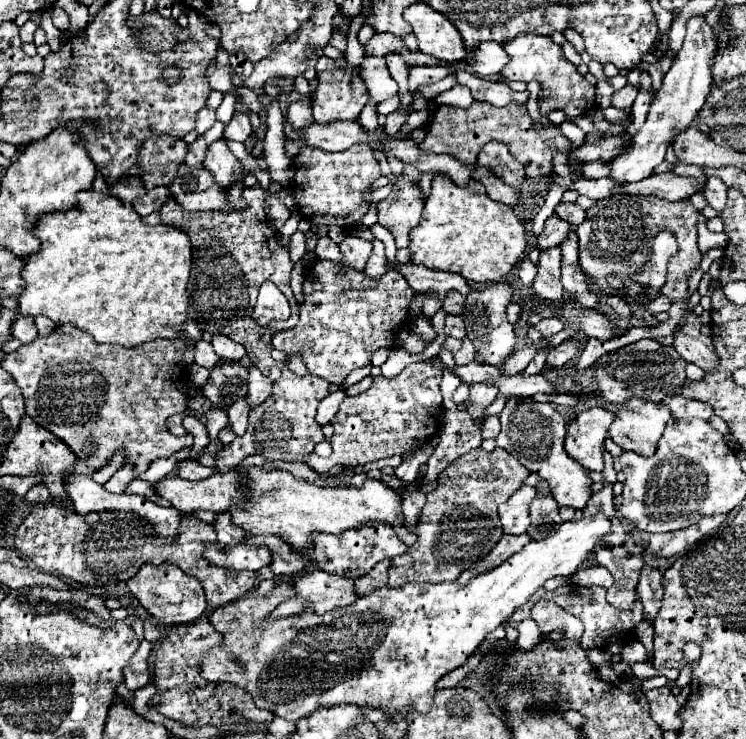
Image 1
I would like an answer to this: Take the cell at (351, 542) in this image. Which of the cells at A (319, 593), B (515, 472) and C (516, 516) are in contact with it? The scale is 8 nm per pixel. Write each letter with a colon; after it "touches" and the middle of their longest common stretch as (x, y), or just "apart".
A: touches (335, 575)
B: touches (401, 554)
C: apart

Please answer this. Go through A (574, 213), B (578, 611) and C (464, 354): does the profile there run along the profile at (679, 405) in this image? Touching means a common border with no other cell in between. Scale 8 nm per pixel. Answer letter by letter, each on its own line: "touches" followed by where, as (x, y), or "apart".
A: apart
B: apart
C: apart

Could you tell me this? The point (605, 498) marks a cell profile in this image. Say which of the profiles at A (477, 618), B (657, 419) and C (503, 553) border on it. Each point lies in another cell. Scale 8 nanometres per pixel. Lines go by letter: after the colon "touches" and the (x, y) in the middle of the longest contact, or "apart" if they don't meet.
A: touches (600, 512)
B: apart
C: apart

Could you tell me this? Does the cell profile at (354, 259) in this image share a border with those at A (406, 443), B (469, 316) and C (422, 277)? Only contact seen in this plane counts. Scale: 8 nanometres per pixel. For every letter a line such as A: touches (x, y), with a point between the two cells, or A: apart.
A: apart
B: apart
C: apart

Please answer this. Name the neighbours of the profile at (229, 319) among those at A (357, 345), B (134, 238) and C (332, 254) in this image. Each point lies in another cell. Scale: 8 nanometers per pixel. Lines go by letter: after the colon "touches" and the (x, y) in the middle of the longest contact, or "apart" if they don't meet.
A: touches (285, 330)
B: touches (191, 261)
C: apart

